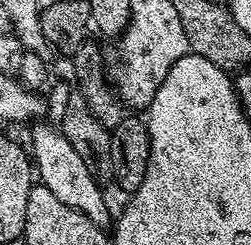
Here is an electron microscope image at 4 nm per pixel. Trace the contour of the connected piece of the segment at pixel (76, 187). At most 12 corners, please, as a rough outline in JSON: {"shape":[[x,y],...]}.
{"shape":[[35,124],[39,182],[106,229],[103,188],[55,126]]}

